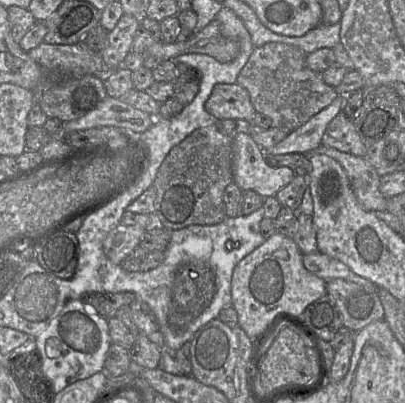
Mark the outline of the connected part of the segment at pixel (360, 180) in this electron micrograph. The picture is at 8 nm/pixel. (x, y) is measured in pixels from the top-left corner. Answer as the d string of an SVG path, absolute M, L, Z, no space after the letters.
M322 144L305 154L307 154L310 161L313 154L327 155L336 160L346 172L359 205L367 211L386 211L387 199L381 194L379 189L381 177L365 158L341 152L333 147L324 146Z

